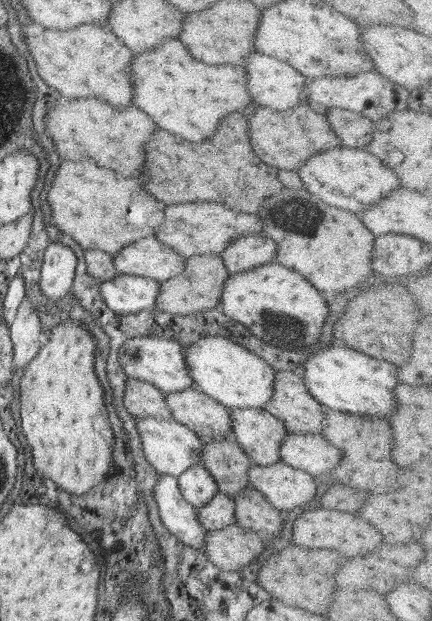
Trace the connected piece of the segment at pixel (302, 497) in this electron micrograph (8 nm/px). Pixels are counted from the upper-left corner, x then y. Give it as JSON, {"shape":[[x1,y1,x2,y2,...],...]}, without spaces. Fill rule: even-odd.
{"shape":[[282,460,276,464,271,464,270,466,252,463,250,470,248,471,248,476,251,486,258,492,261,492,270,504,273,504,282,512,294,510,294,508,302,508,304,504,308,504,308,502,316,498,317,482,312,475,308,474,306,471,291,467]]}

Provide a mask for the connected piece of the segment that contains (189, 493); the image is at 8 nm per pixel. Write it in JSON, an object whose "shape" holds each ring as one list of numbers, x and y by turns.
{"shape":[[202,464,194,465,177,477,183,498,195,509,210,503,219,492,215,478]]}

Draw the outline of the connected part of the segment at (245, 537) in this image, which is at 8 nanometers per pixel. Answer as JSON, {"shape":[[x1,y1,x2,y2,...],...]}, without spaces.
{"shape":[[238,524,210,530,202,552,220,568,242,570,265,550,268,538]]}

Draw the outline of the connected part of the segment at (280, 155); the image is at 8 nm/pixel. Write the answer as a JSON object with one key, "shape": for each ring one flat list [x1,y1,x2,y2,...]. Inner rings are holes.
{"shape":[[312,103,299,104,288,110,274,110,268,106,255,104,248,112,250,140,254,152,262,162,279,170,299,170,315,154,324,153,341,141,328,123,326,114,318,113]]}

